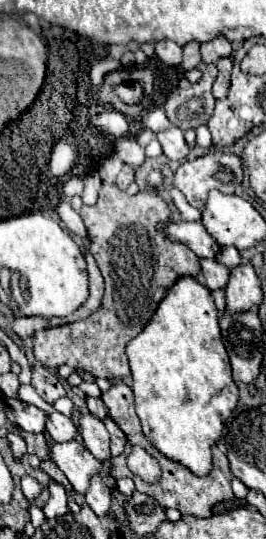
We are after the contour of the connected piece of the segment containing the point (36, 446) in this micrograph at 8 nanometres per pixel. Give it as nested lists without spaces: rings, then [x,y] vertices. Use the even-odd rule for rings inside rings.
[[[19,431],[19,433],[21,433],[21,437],[25,439],[29,453],[39,455],[39,459],[47,459],[47,441],[45,441],[43,435],[29,435],[29,433],[25,433],[25,431]]]

